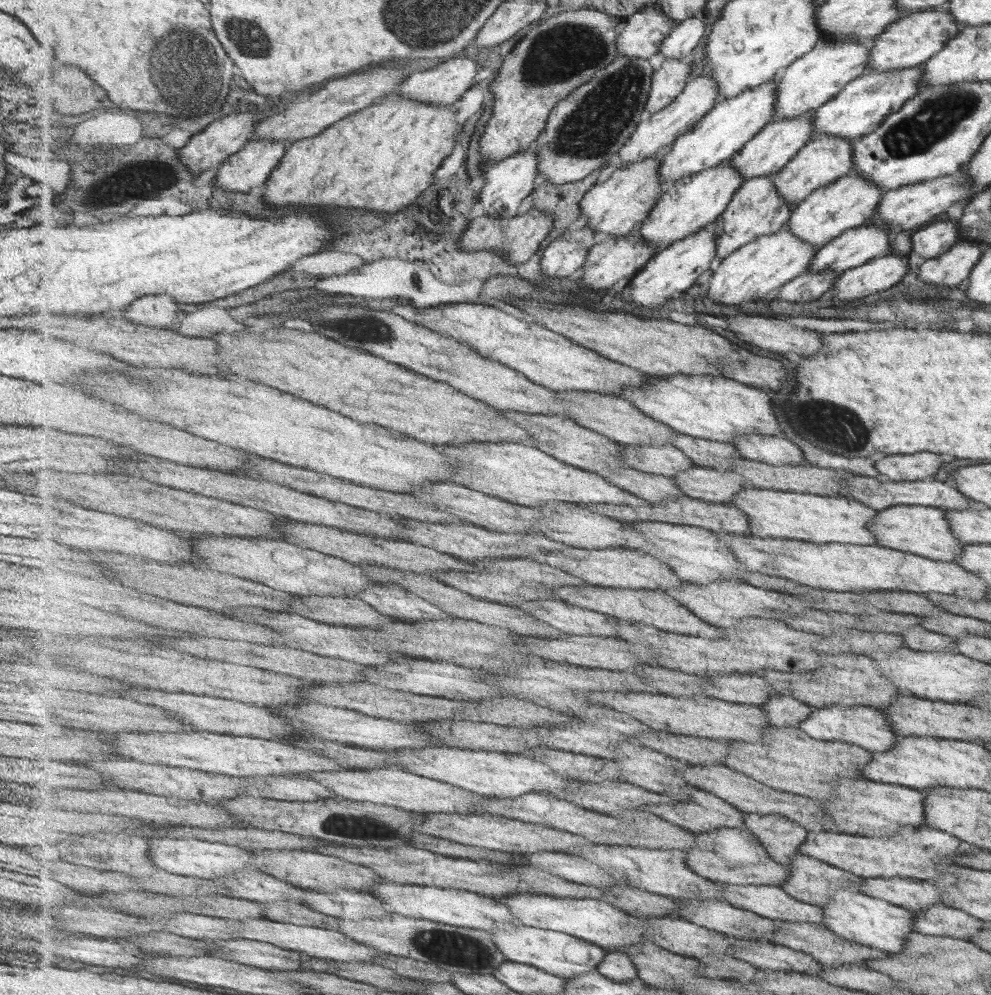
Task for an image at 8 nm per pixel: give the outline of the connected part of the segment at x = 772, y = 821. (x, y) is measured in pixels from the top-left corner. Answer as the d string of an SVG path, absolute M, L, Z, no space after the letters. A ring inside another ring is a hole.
M745 812L746 828L759 840L761 845L779 864L791 866L792 858L800 855L800 846L808 839L808 829L785 815Z

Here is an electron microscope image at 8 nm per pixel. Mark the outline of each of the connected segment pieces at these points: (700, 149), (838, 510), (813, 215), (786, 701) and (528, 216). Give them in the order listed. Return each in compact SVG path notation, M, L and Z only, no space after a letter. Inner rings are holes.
M779 78L774 82L756 86L755 88L746 90L739 96L733 98L721 98L715 108L707 113L695 126L693 126L684 135L681 135L666 151L662 154L661 159L663 165L660 166L660 175L664 182L671 185L682 178L699 174L704 170L709 170L714 166L719 166L732 157L735 157L749 141L752 141L772 120L775 118L777 108L777 93L779 86L777 85Z
M749 488L741 491L728 504L743 510L745 516L749 516L751 532L757 537L785 538L821 544L880 544L876 534L868 528L869 523L877 517L878 511L849 497Z
M851 171L837 182L814 190L811 196L794 208L788 225L797 238L803 238L805 242L819 248L825 247L846 230L857 228L871 220L883 201L883 196L884 191L880 186L863 178L858 172Z
M775 694L769 702L761 704L773 727L798 727L812 715L815 707L798 698Z
M534 207L513 219L495 218L484 214L470 223L460 240L460 245L463 250L496 250L505 253L511 263L525 263L531 260L553 229L554 218L548 212Z

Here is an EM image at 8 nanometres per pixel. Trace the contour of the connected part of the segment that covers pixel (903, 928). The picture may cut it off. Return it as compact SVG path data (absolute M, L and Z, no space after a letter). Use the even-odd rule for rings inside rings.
M842 889L832 899L820 906L824 912L823 924L837 936L853 940L887 953L897 953L903 949L905 938L912 933L913 912L880 898L873 898L859 890Z

